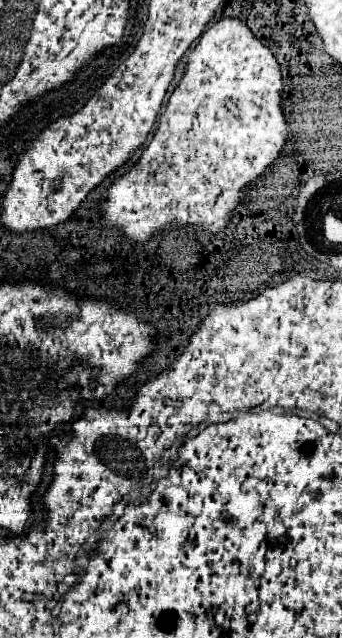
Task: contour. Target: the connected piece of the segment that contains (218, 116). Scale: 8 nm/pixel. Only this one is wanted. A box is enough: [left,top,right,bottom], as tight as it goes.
[101,17,287,243]

